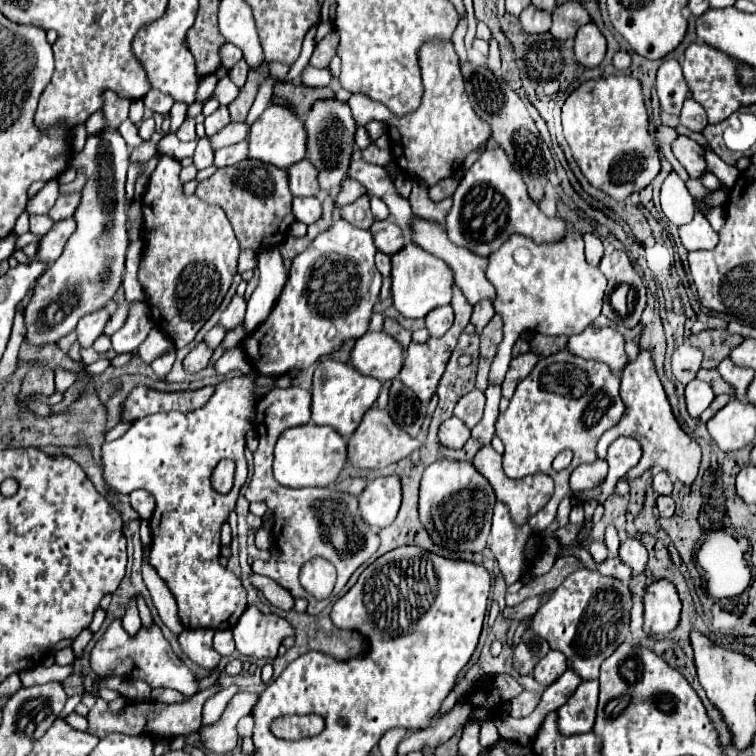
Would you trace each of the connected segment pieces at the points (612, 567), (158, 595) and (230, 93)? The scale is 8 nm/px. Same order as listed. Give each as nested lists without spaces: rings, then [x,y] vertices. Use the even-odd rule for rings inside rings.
[[[609,557],[603,563],[599,563],[599,573],[607,575],[607,577],[615,577],[619,581],[629,581],[631,579],[631,571],[625,563],[621,563],[619,557]]]
[[[143,547],[143,581],[153,597],[153,603],[157,607],[163,623],[171,629],[171,633],[179,635],[185,627],[181,625],[181,621],[177,617],[177,603],[175,603],[169,587],[165,587],[165,583],[161,583],[161,577],[157,575],[157,571],[153,571],[153,565],[149,563],[149,547]]]
[[[223,77],[217,81],[217,87],[213,91],[213,97],[221,103],[221,105],[229,105],[239,93],[239,87],[233,85],[233,81],[229,77]]]

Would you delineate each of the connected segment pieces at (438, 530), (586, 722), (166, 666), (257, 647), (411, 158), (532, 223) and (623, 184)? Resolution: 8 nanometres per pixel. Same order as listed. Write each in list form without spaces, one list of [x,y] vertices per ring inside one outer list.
[[[439,459],[431,463],[419,487],[419,519],[433,543],[449,551],[481,553],[487,547],[495,495],[487,479],[467,461]]]
[[[583,681],[575,689],[569,701],[557,711],[557,725],[559,725],[561,735],[569,737],[573,733],[591,731],[593,721],[595,721],[597,695],[599,695],[597,681]]]
[[[113,619],[107,631],[93,645],[89,653],[89,667],[95,677],[105,675],[105,671],[113,671],[113,677],[141,679],[149,687],[171,687],[187,697],[199,691],[197,679],[185,667],[185,663],[173,653],[173,649],[169,647],[167,639],[155,623],[151,627],[141,627],[141,631],[137,631],[137,637],[129,639],[129,635],[125,635],[125,629],[121,627],[121,619]]]
[[[249,605],[233,627],[233,635],[241,655],[253,659],[275,659],[281,641],[293,635],[293,627],[285,619],[273,613],[265,615]]]
[[[425,43],[419,51],[419,65],[423,75],[425,93],[417,111],[403,117],[397,117],[385,109],[383,103],[367,99],[365,95],[351,95],[349,107],[353,117],[359,125],[367,125],[369,121],[377,119],[387,124],[392,153],[409,177],[423,179],[427,185],[435,185],[437,181],[451,177],[459,165],[463,163],[465,155],[475,151],[485,139],[489,139],[491,129],[485,121],[481,121],[467,95],[465,83],[459,67],[457,53],[453,51],[453,43]]]
[[[501,147],[485,149],[463,175],[445,221],[449,241],[481,257],[489,257],[497,247],[501,247],[501,243],[505,243],[505,239],[509,239],[509,235],[515,233],[525,235],[535,243],[555,243],[557,239],[565,239],[567,231],[563,219],[549,219],[541,213],[537,203],[529,197],[521,175],[511,167]]]
[[[611,75],[581,83],[565,101],[563,135],[585,179],[615,201],[645,189],[659,173],[657,143],[649,135],[649,115],[643,103],[641,83],[635,77]]]

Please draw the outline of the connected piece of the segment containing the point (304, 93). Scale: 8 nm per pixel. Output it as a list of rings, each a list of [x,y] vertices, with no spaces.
[[[275,83],[273,85],[273,97],[287,101],[287,107],[297,115],[303,117],[311,105],[321,99],[321,97],[333,97],[333,89],[325,87],[325,89],[313,89],[313,87],[305,87],[305,85],[295,85],[295,83]]]

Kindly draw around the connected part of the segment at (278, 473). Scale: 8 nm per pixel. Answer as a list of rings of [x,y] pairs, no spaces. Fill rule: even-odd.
[[[301,425],[287,429],[279,435],[275,445],[273,475],[277,483],[285,487],[327,487],[337,479],[345,465],[347,441],[331,427],[319,425]]]

